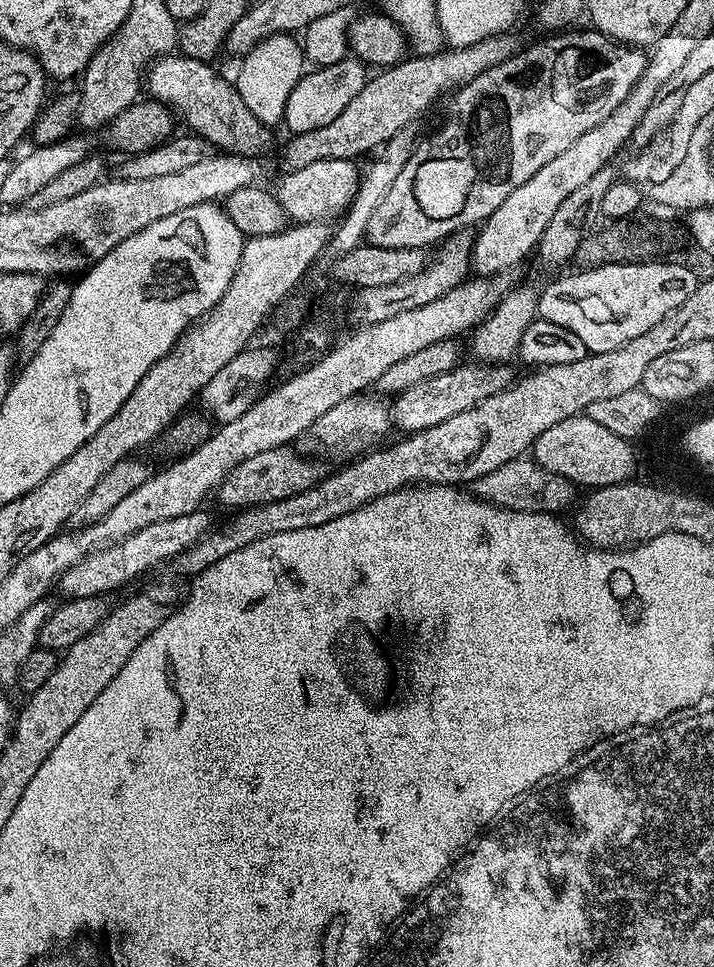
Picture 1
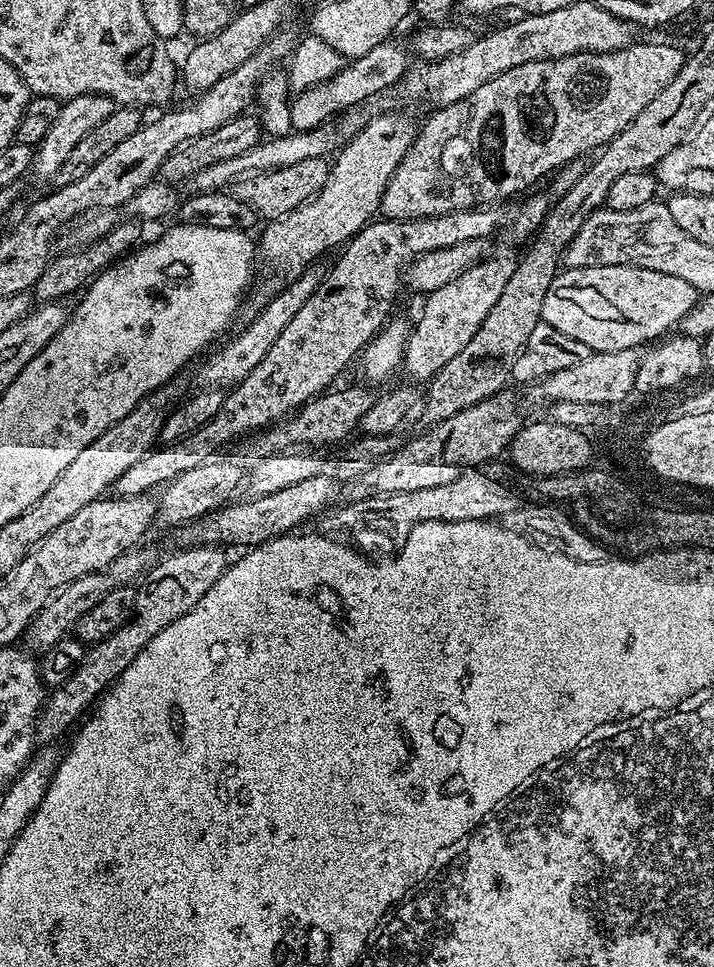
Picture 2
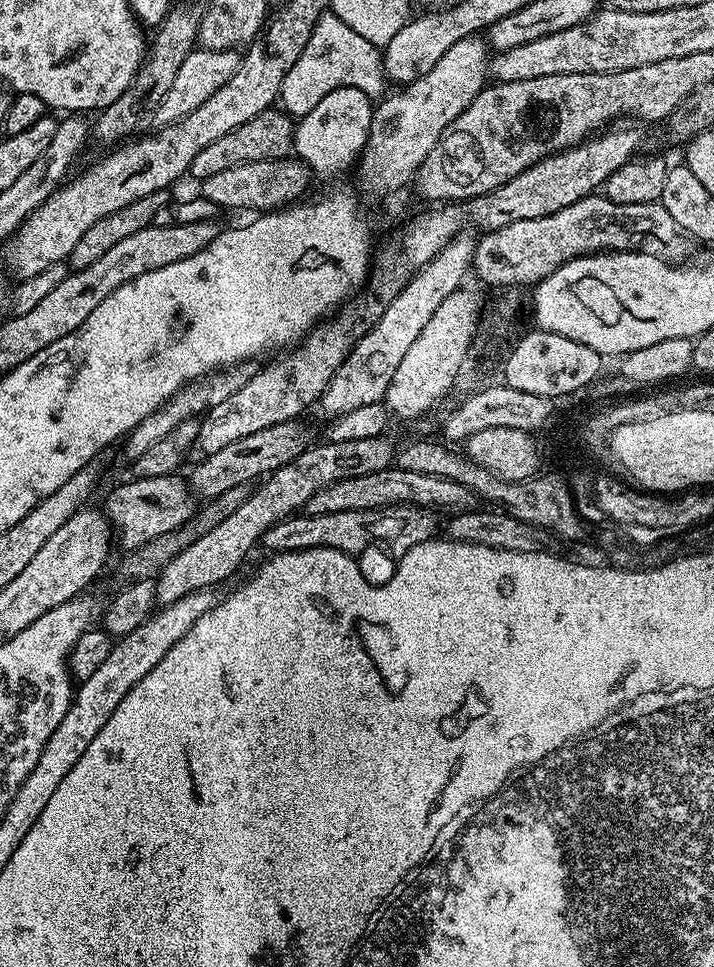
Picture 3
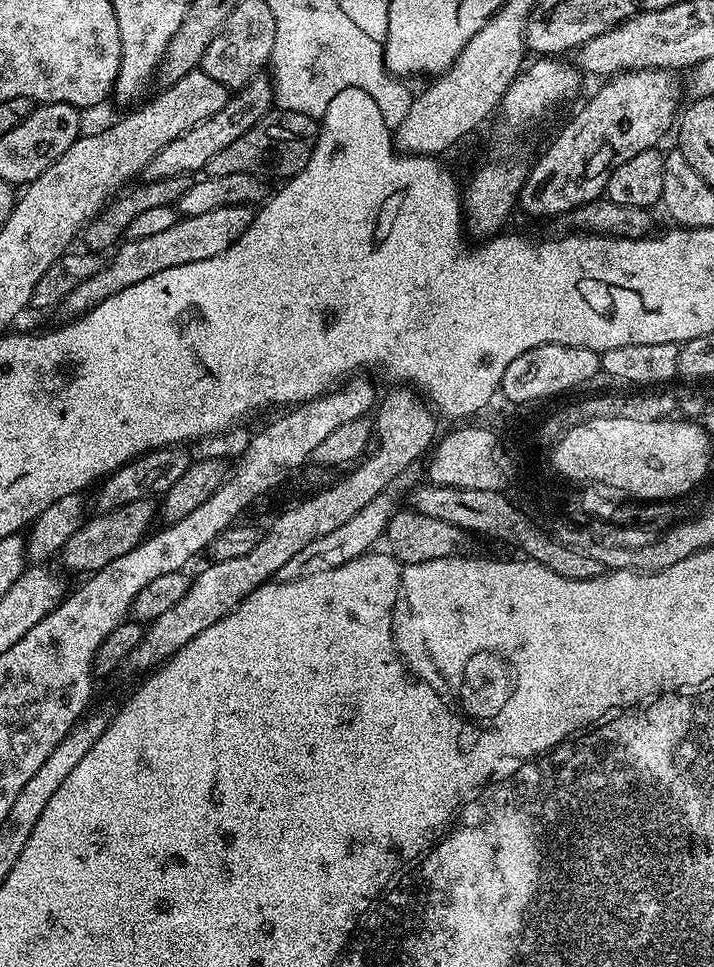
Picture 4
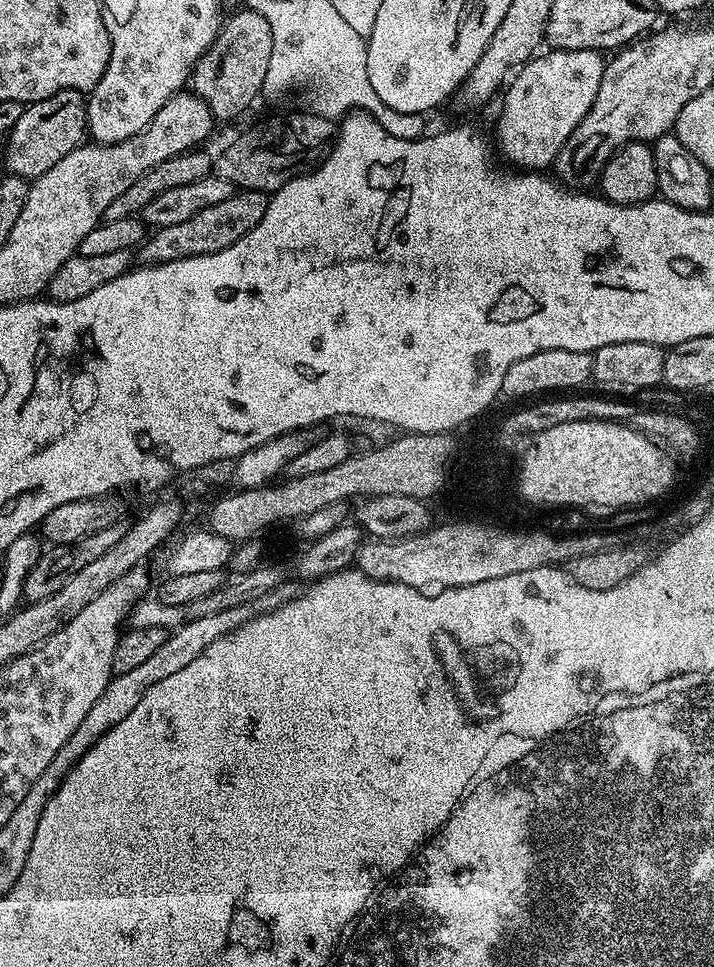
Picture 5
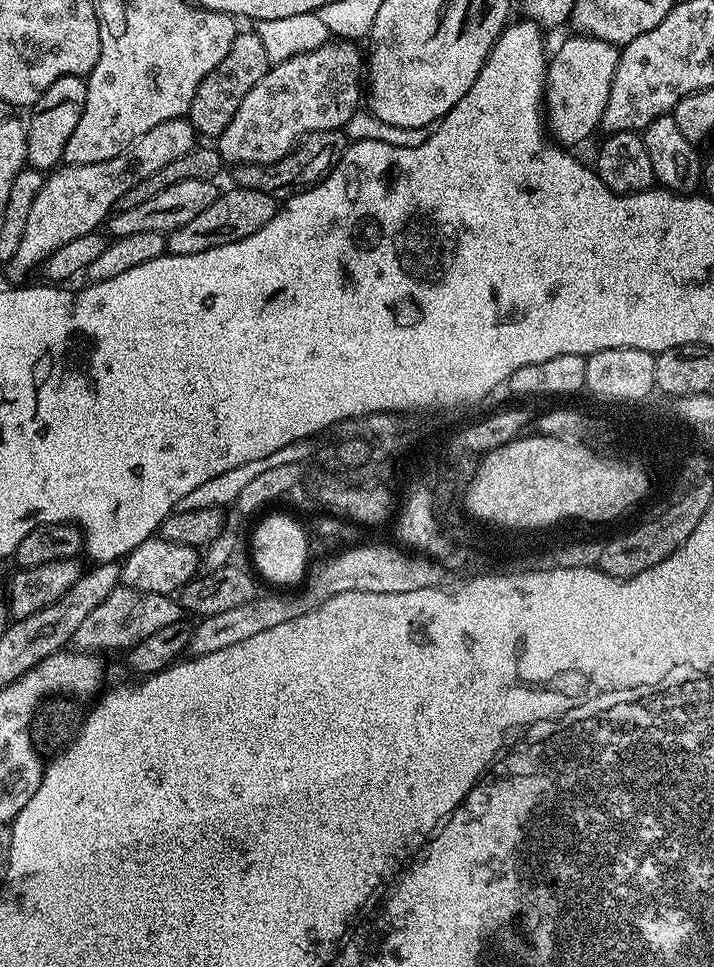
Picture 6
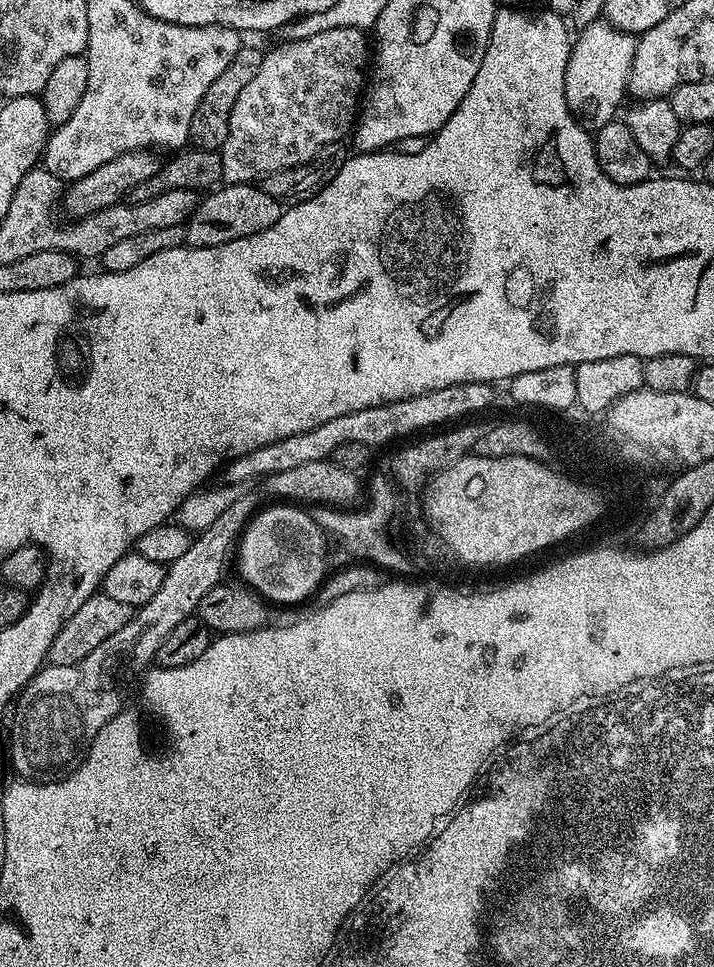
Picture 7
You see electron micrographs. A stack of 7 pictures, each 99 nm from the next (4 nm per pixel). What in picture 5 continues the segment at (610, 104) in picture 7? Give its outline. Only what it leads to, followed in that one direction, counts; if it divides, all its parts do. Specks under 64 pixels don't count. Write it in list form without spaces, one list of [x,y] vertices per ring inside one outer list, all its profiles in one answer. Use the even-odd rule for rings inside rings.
[[[557,48],[546,52],[523,65],[502,92],[504,105],[496,120],[496,144],[516,170],[544,170],[547,164],[555,165],[556,155],[566,146],[570,134],[590,114],[602,82],[606,60],[597,49]]]

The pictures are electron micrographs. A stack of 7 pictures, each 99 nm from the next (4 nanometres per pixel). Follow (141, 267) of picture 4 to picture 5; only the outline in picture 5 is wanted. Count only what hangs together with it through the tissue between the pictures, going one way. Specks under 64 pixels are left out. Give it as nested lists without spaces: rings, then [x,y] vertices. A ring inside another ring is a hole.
[[[236,190],[230,198],[226,198],[226,202],[206,206],[206,210],[194,214],[194,218],[186,218],[186,222],[177,222],[175,226],[162,226],[155,229],[138,249],[139,263],[151,266],[178,262],[182,258],[198,258],[234,246],[238,238],[250,234],[250,230],[254,230],[254,226],[262,222],[262,214],[266,214],[268,198],[269,193],[266,192]]]

